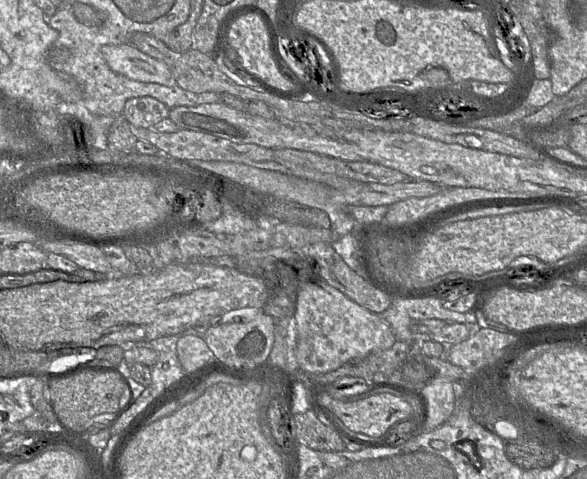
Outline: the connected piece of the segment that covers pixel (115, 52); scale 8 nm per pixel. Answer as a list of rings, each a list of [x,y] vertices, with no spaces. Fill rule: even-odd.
[[[131,43],[104,45],[101,52],[109,67],[116,73],[141,82],[176,85],[165,62],[145,54]]]

